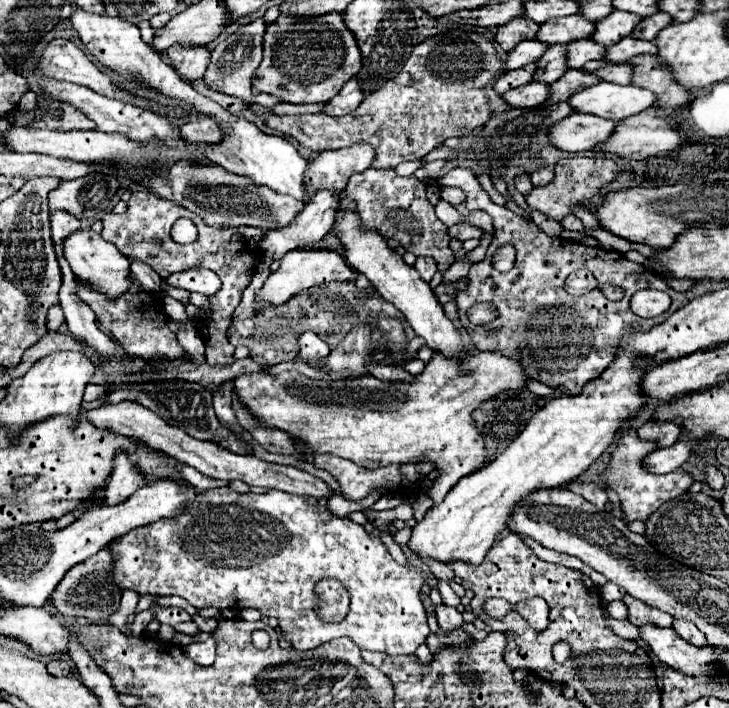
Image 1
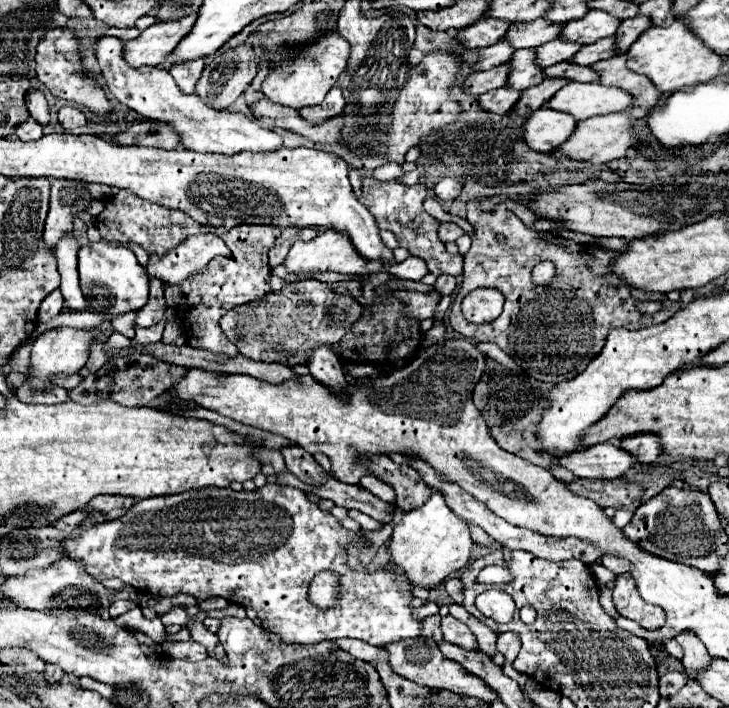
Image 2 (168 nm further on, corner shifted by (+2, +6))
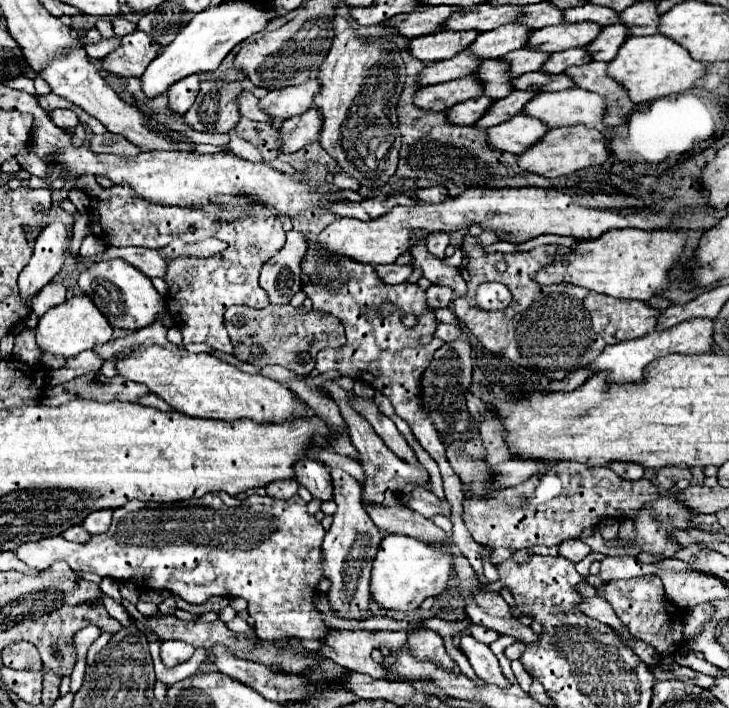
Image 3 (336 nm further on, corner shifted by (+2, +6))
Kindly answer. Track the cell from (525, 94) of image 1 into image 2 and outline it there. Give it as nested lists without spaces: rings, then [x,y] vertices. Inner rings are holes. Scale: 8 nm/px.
[[[501,88],[501,90],[491,90],[489,94],[481,94],[477,96],[477,104],[493,114],[509,114],[515,106],[515,102],[519,100],[517,90],[509,90],[509,88]]]

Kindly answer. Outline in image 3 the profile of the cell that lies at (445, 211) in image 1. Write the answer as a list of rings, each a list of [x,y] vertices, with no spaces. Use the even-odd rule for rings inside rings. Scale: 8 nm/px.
[[[431,286],[427,290],[427,304],[431,310],[447,308],[451,298],[453,298],[453,290],[449,290],[447,286]]]

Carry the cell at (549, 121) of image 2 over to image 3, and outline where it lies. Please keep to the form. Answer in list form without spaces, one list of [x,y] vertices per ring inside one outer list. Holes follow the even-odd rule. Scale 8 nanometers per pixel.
[[[517,114],[515,118],[489,128],[487,132],[487,142],[491,148],[523,154],[549,132],[549,126],[529,114]]]

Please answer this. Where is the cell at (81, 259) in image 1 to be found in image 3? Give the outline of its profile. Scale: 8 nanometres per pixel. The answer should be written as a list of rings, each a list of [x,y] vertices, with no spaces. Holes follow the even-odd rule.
[[[121,260],[95,262],[91,268],[81,272],[79,288],[85,296],[93,300],[93,304],[107,318],[107,322],[117,328],[139,330],[151,324],[163,306],[163,298],[153,288],[151,278],[141,274],[141,270],[137,270],[135,266],[129,266],[129,262]]]

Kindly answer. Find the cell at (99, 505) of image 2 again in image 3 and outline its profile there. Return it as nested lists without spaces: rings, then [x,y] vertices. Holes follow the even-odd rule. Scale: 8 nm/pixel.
[[[95,510],[85,518],[83,526],[89,534],[101,534],[111,526],[111,516],[113,516],[113,510]]]

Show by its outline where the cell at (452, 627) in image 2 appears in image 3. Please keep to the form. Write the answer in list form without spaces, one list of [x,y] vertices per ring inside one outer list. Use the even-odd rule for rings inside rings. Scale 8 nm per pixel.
[[[461,634],[459,638],[459,648],[461,652],[467,656],[467,660],[471,662],[475,674],[485,680],[485,682],[493,682],[501,688],[507,688],[511,686],[511,682],[503,676],[501,668],[499,668],[499,662],[495,658],[495,654],[489,650],[487,644],[481,644],[477,642],[473,636],[469,634]]]

